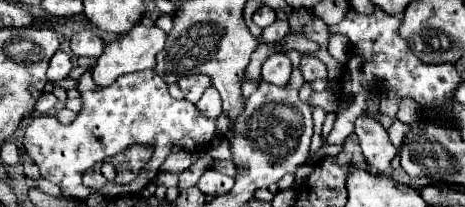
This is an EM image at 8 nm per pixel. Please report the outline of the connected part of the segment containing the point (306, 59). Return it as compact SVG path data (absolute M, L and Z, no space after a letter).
M306 54L306 56L300 56L300 64L298 64L302 76L306 82L312 82L316 78L326 78L326 66L312 54Z

